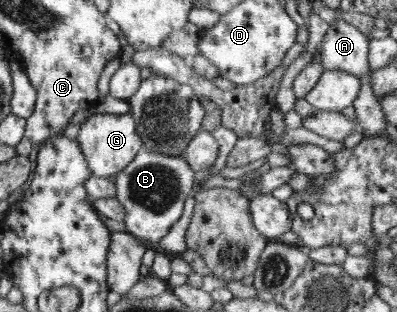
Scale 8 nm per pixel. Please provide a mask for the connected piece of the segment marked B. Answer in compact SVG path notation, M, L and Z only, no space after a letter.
M142 146L135 158L116 175L115 198L126 213L123 218L126 232L145 241L147 246L157 248L159 239L169 233L183 215L184 203L194 190L194 170L184 157L167 156Z

